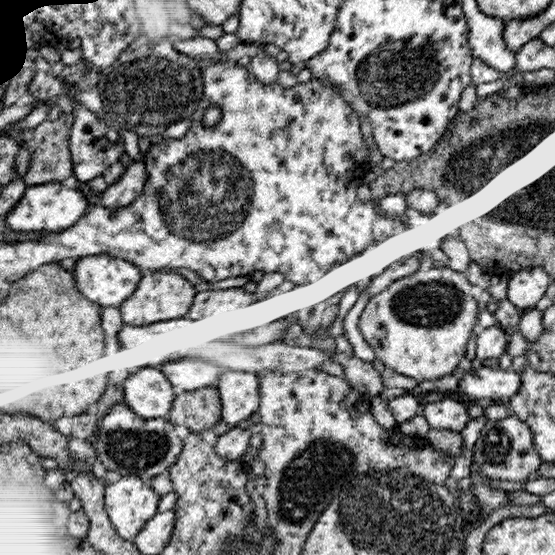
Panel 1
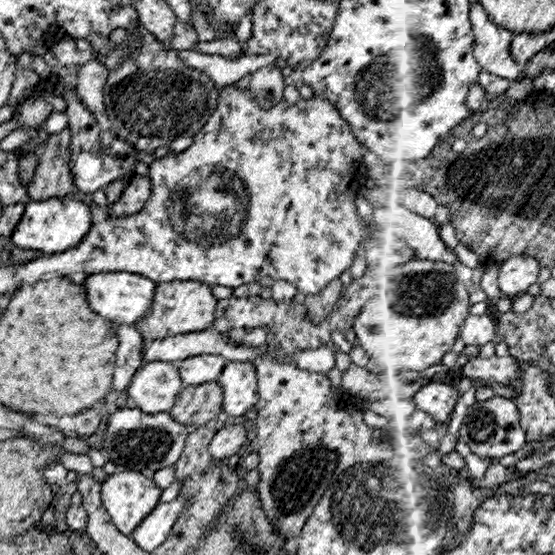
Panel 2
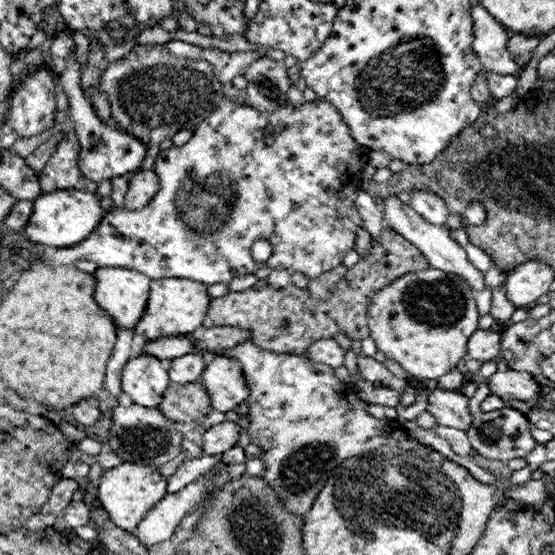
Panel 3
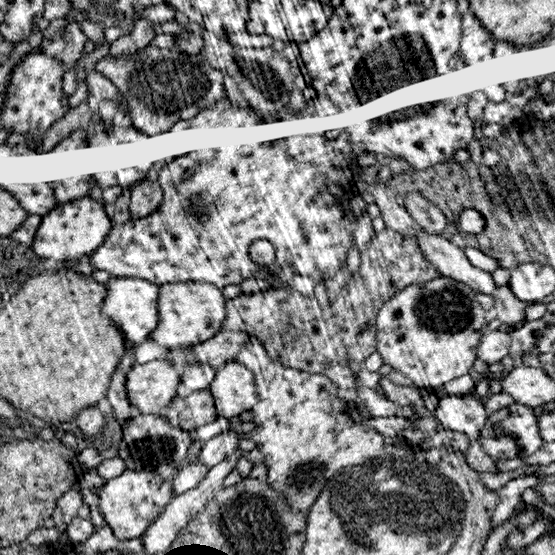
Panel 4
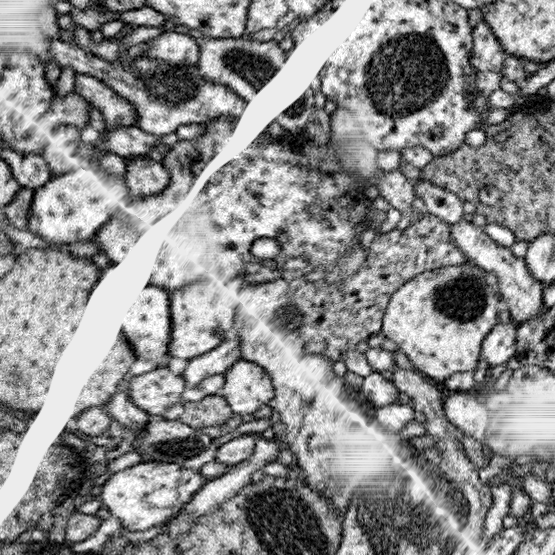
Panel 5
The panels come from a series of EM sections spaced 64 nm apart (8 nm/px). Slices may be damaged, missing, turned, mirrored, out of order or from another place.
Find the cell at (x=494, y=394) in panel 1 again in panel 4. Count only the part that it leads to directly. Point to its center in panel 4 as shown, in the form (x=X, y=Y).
(x=530, y=386)

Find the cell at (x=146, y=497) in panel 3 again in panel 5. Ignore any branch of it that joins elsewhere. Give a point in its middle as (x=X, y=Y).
(x=147, y=493)

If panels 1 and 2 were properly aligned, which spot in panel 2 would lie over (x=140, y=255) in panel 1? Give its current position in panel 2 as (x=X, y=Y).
(x=146, y=267)

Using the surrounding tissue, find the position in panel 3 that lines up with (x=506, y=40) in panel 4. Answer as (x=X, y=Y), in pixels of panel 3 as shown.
(x=519, y=35)

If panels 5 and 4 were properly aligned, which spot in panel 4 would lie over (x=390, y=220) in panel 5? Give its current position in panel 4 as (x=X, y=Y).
(x=371, y=214)

